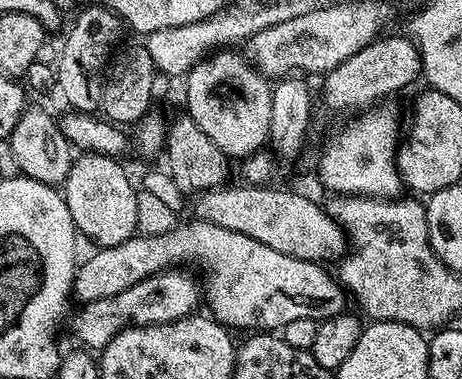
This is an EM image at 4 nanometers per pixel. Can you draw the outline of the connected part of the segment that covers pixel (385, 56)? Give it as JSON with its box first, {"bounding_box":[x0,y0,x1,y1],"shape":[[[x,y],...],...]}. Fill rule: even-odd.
{"bounding_box":[322,35,419,114],"shape":[[[409,35],[390,36],[387,40],[376,39],[368,46],[364,46],[364,50],[352,54],[352,58],[340,62],[340,66],[325,73],[323,80],[326,81],[322,84],[322,100],[334,112],[357,114],[383,101],[380,99],[384,96],[400,91],[402,84],[394,80],[394,72],[410,72],[413,68],[415,70],[418,63],[419,52]],[[362,80],[366,84],[362,84]]]}

